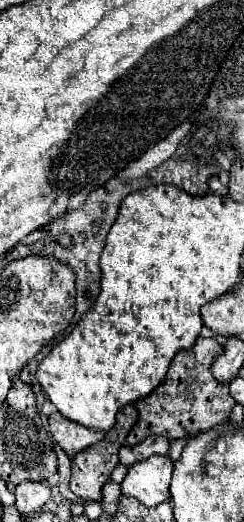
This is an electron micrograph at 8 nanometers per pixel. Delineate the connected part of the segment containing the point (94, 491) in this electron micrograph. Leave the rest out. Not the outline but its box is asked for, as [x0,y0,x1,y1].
[70,405,138,501]

